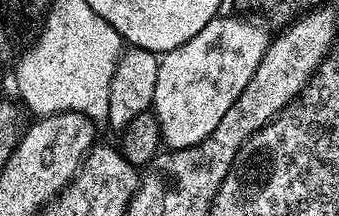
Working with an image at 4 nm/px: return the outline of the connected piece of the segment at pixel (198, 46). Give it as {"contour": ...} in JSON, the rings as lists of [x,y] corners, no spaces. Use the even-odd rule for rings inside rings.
{"contour":[[[238,16],[242,18],[213,18],[192,40],[180,44],[180,48],[172,48],[167,54],[158,59],[159,71],[156,77],[156,90],[152,112],[160,124],[163,143],[171,150],[192,148],[192,144],[200,144],[224,120],[224,112],[236,104],[240,92],[248,88],[248,80],[260,68],[260,60],[272,41],[269,34],[258,22],[253,22],[253,17]]]}

